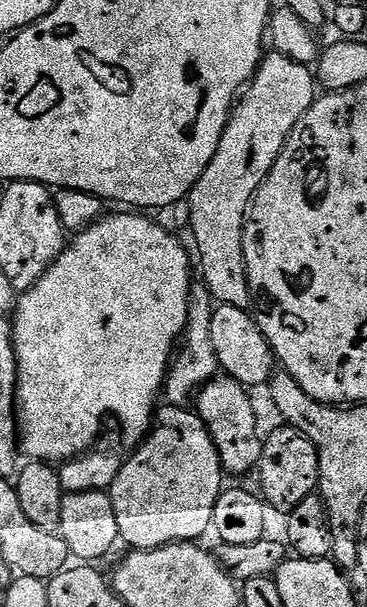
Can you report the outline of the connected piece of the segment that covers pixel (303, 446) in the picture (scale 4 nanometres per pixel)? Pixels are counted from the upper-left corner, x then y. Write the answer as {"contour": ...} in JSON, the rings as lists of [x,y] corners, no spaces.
{"contour":[[[279,425],[271,436],[263,439],[258,475],[258,490],[268,508],[275,510],[276,507],[282,513],[289,513],[294,507],[301,505],[305,497],[316,494],[319,485],[319,451],[313,441],[309,441],[309,437],[302,435],[297,428]]]}

